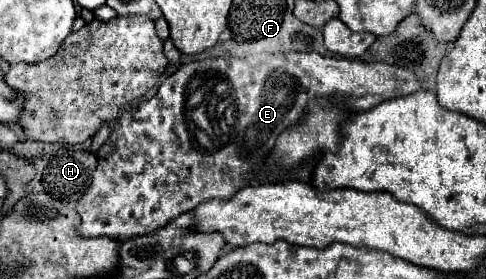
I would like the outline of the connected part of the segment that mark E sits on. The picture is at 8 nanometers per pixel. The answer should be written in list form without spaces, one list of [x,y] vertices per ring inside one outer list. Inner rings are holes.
[[[279,53],[279,55],[269,55],[267,61],[257,63],[257,65],[249,63],[247,59],[237,59],[237,57],[233,57],[233,59],[225,59],[225,57],[205,59],[205,61],[193,61],[189,65],[183,65],[161,83],[161,87],[159,87],[159,91],[155,93],[153,99],[129,107],[119,117],[117,125],[111,131],[111,137],[107,139],[107,143],[97,153],[99,163],[97,163],[97,169],[93,171],[93,183],[91,183],[89,191],[75,203],[75,209],[81,215],[81,223],[77,227],[77,233],[81,237],[111,237],[117,243],[125,243],[133,237],[141,237],[141,235],[149,235],[149,233],[159,231],[165,223],[173,221],[175,217],[179,217],[183,213],[193,211],[197,205],[201,205],[201,203],[205,203],[213,197],[231,197],[235,191],[243,189],[249,183],[249,177],[251,177],[249,171],[255,169],[259,165],[259,161],[273,149],[277,135],[301,117],[309,99],[315,99],[315,97],[329,97],[331,99],[331,97],[335,97],[335,99],[343,101],[349,111],[367,111],[371,107],[381,105],[383,101],[407,97],[407,95],[413,95],[421,89],[423,87],[421,87],[417,75],[413,75],[413,71],[405,71],[405,67],[389,67],[387,63],[363,63],[359,59],[343,59],[343,57],[335,59],[335,57],[323,57],[319,53],[285,53],[285,55]]]

